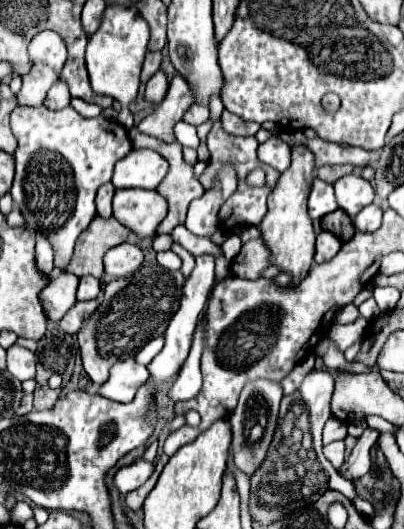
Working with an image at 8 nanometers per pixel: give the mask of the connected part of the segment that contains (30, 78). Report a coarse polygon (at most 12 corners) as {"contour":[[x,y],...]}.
{"contour":[[44,30],[29,43],[33,67],[17,95],[41,107],[68,53],[59,34]]}

